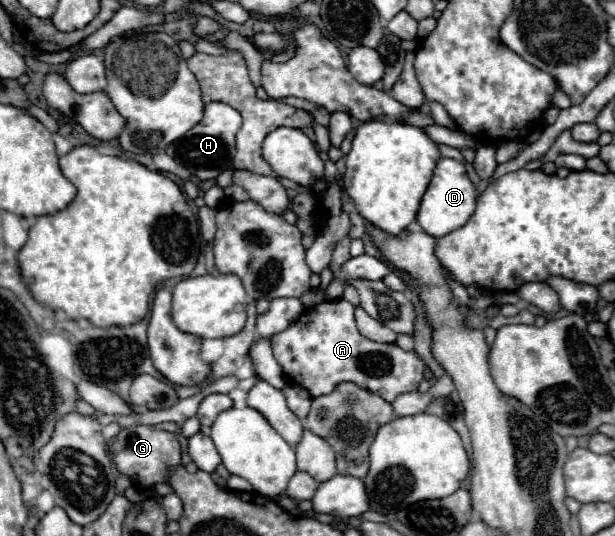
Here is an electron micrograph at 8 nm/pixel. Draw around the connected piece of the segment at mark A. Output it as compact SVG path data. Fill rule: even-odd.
M325 300L301 314L287 330L271 338L273 354L287 378L293 384L301 384L313 398L329 394L341 382L353 382L387 402L393 402L397 394L417 390L423 380L425 362L415 350L401 350L397 344L377 344L359 334L353 318L353 306L339 300ZM365 378L365 380L349 380Z

